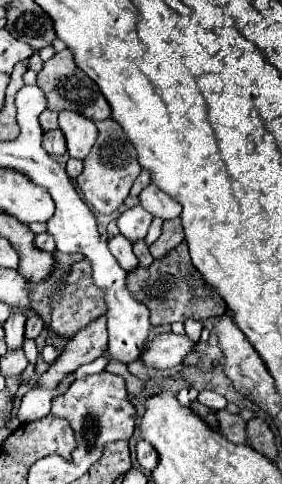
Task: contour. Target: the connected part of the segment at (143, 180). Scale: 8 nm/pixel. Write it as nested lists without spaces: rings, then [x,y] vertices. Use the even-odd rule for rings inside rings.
[[[142,170],[142,172],[140,172],[140,176],[136,178],[136,182],[132,184],[130,196],[132,196],[132,198],[136,198],[136,196],[138,196],[138,194],[148,186],[148,184],[150,184],[150,176],[148,176],[148,172],[144,172],[144,170]]]

